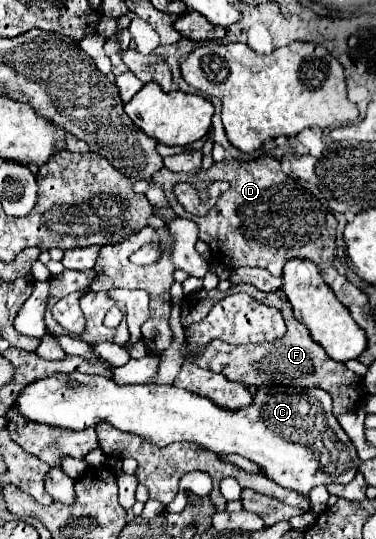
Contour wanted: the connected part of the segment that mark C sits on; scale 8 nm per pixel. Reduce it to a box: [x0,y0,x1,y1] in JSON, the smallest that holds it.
[16,374,360,496]

